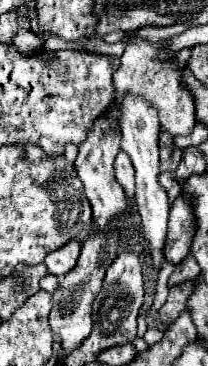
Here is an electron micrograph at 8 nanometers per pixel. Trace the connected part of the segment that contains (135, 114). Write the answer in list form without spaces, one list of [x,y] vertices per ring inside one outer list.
[[[127,97],[123,101],[123,119],[121,119],[121,149],[129,155],[135,167],[135,201],[141,217],[141,235],[147,241],[149,255],[153,259],[153,267],[159,271],[165,261],[165,237],[167,237],[167,219],[169,219],[169,199],[167,191],[159,183],[159,119],[153,105],[149,105],[143,97]]]

